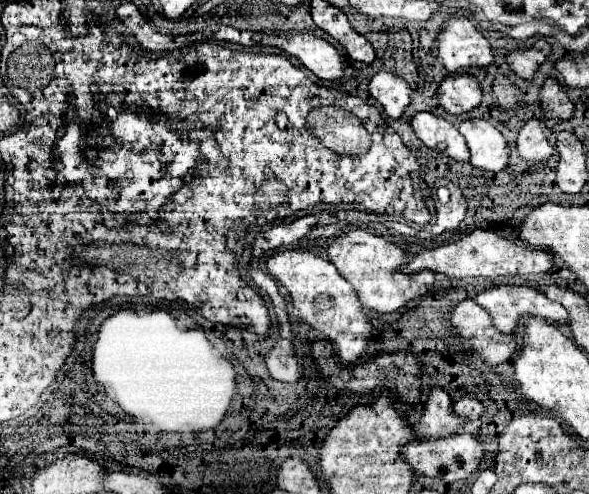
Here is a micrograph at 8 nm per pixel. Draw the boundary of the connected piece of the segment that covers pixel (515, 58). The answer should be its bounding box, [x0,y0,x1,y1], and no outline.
[508,42,552,78]

